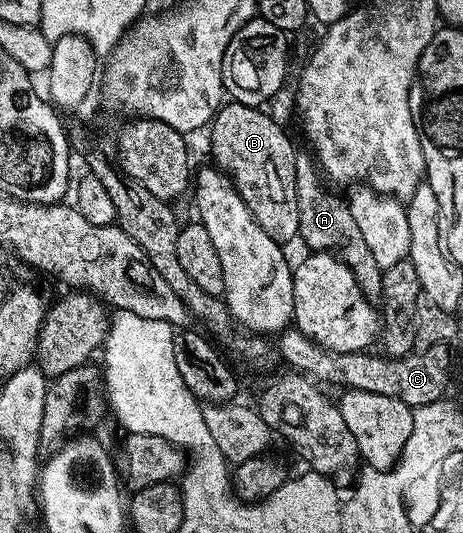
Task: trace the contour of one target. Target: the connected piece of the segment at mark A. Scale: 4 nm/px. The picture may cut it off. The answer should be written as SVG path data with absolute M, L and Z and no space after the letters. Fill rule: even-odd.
M298 151L295 162L295 198L299 206L297 234L300 243L305 243L306 249L315 252L331 252L337 255L351 270L351 274L355 274L365 296L380 297L383 270L379 262L375 262L355 217L351 215L348 199L344 195L336 196L332 192L334 189L327 183L316 159L308 151L304 151Z

